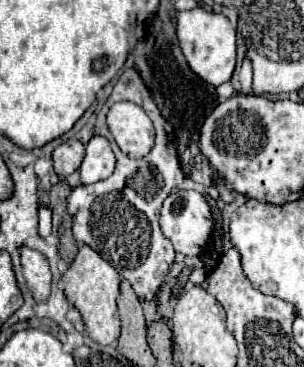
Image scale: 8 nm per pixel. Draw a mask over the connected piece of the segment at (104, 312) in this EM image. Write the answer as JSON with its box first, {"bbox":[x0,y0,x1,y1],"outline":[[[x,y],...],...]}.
{"bbox":[63,245,121,345],"outline":[[[87,245],[79,249],[75,261],[63,275],[63,289],[65,289],[67,301],[79,309],[79,313],[83,315],[87,335],[99,345],[111,345],[119,337],[121,327],[119,327],[119,315],[117,315],[117,303],[115,303],[119,295],[119,281],[121,281],[119,273],[97,251],[93,251]]]}

